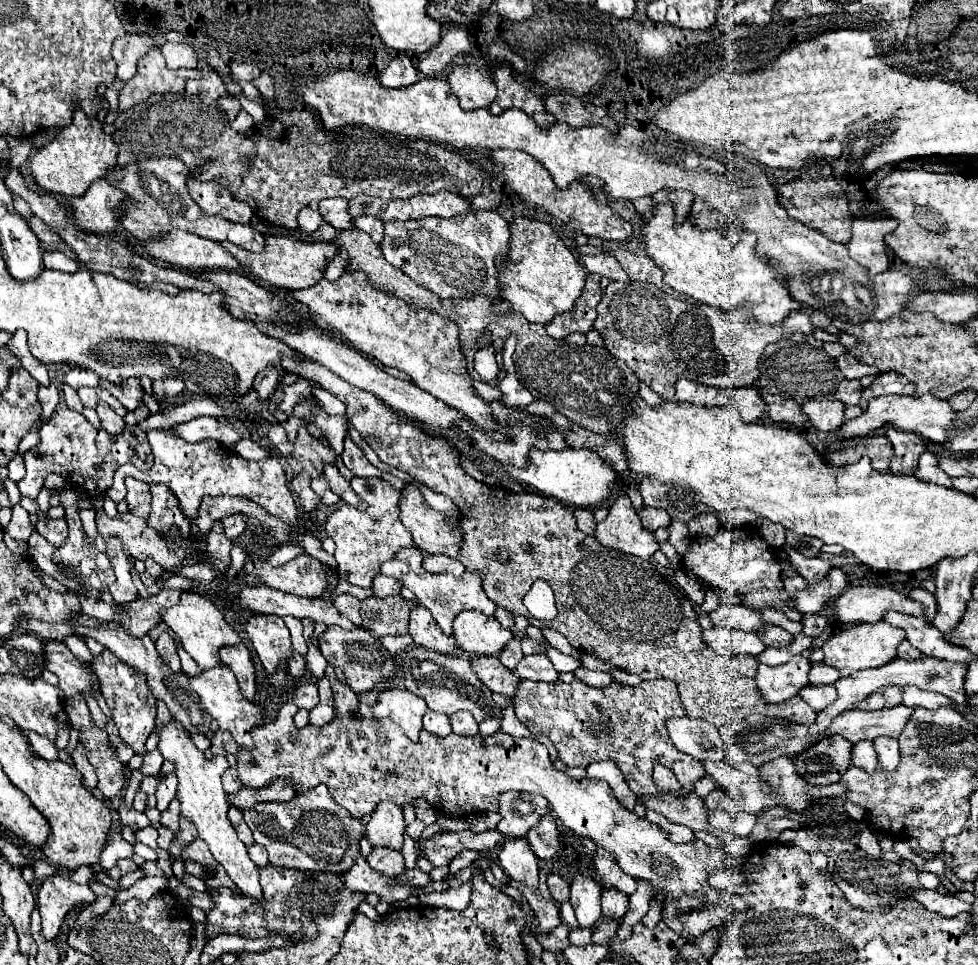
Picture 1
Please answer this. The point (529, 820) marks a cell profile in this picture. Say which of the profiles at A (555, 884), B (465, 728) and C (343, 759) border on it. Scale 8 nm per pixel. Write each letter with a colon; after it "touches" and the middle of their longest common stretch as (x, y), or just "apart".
A: apart
B: apart
C: touches (524, 792)

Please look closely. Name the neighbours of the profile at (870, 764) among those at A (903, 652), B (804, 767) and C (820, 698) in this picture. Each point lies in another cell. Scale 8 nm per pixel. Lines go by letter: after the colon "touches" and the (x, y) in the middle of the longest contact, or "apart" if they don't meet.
A: apart
B: touches (850, 755)
C: apart

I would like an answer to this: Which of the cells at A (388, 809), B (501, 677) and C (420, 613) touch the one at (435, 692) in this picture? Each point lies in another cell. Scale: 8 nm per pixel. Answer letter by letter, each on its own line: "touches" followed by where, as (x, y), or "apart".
A: apart
B: touches (480, 679)
C: touches (433, 649)

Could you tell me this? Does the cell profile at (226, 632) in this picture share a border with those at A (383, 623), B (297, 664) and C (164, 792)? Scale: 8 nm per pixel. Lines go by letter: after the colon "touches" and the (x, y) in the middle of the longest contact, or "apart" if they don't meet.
A: apart
B: apart
C: apart

